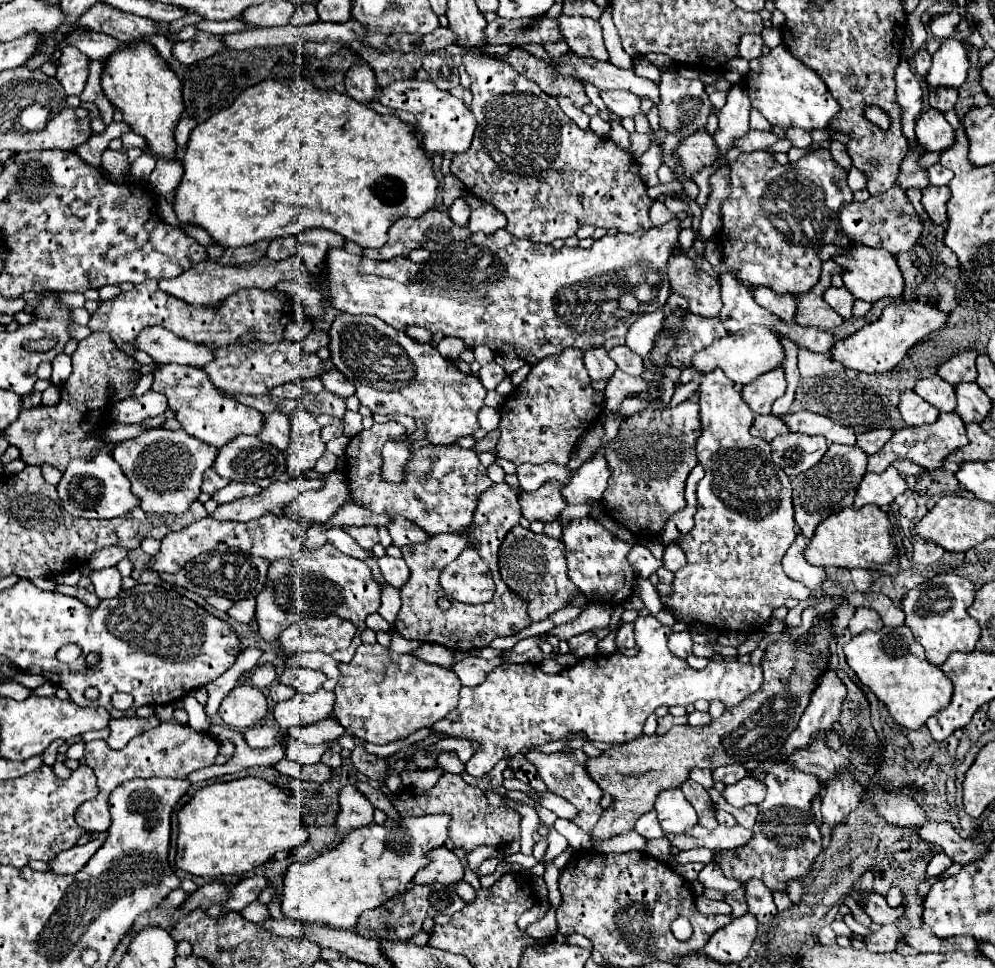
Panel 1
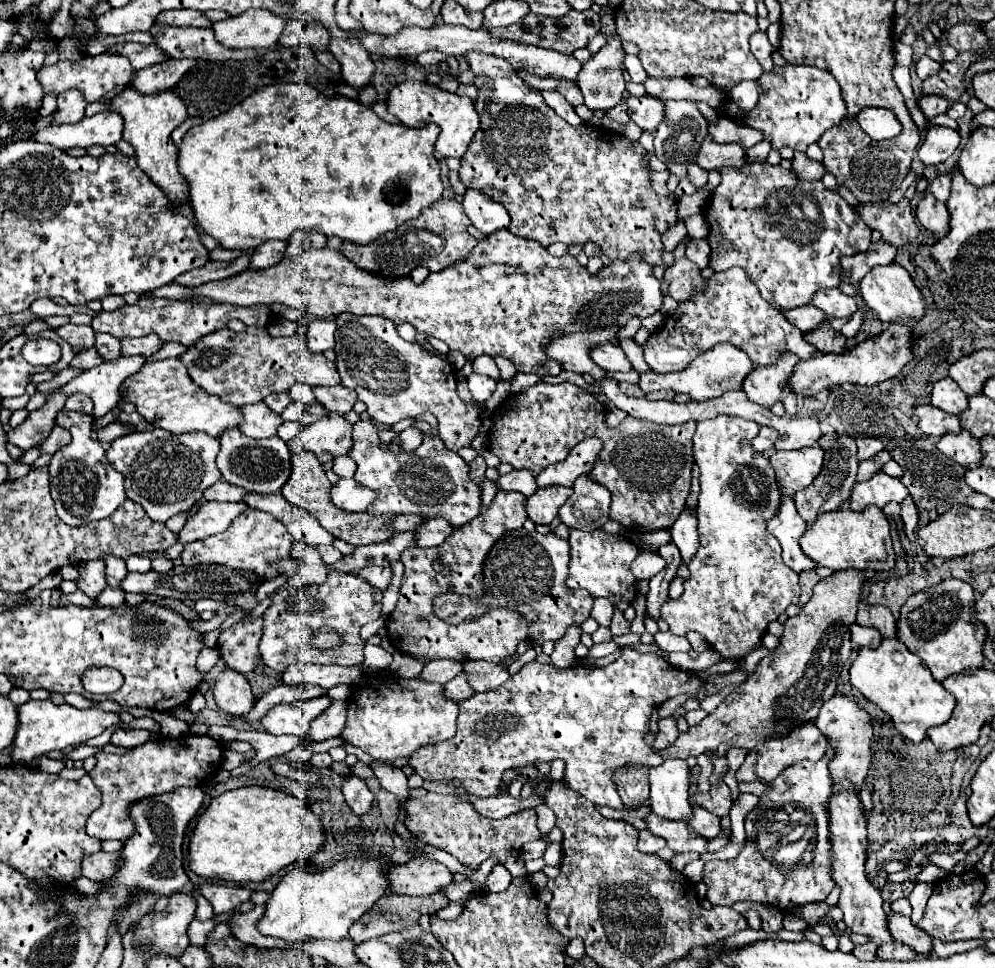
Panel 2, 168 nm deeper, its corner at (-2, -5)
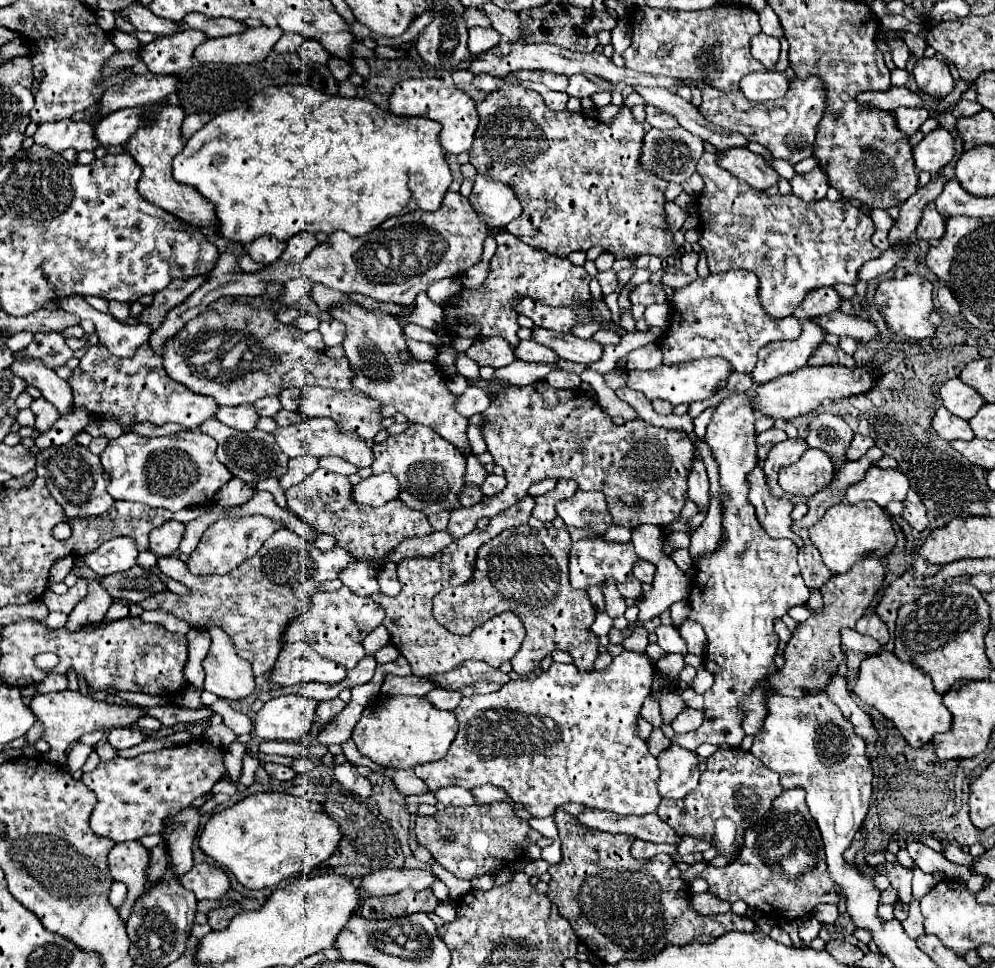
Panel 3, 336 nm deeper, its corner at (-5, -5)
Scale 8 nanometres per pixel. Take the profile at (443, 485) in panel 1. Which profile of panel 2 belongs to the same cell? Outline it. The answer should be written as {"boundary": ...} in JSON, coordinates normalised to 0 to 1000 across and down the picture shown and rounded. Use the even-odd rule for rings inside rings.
{"boundary":[[[368,434],[356,438],[356,459],[350,471],[358,477],[356,494],[378,508],[378,517],[370,523],[372,533],[384,531],[418,531],[422,535],[446,535],[452,543],[468,541],[482,531],[484,506],[472,494],[472,481],[446,461],[442,452],[426,450],[426,457],[416,467],[396,469],[382,463],[380,440]]]}

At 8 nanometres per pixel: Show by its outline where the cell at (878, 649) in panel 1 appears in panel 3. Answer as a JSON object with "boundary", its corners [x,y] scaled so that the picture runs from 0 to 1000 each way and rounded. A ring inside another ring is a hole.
{"boundary":[[[885,674],[869,680],[857,715],[867,727],[881,731],[891,744],[895,744],[918,773],[926,773],[940,758],[956,754],[956,738],[948,731],[948,719],[938,713],[936,700],[918,686],[904,684],[897,674]]]}

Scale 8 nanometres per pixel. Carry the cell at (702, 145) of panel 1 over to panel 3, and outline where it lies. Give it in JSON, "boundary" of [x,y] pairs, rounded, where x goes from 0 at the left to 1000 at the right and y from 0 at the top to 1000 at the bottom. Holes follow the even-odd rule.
{"boundary":[[[735,153],[731,157],[723,157],[723,155],[719,155],[719,157],[723,159],[723,171],[727,171],[729,176],[733,176],[743,186],[751,188],[755,194],[763,194],[765,198],[771,196],[771,194],[775,194],[775,192],[779,192],[783,188],[783,184],[785,184],[775,171],[771,171],[771,167],[769,167],[769,163],[765,159],[753,157],[751,153]]]}

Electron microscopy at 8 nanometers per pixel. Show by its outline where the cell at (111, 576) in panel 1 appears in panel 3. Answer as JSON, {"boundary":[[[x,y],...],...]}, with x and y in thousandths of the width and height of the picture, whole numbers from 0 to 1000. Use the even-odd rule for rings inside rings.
{"boundary":[[[122,554],[122,556],[106,560],[95,570],[81,574],[81,579],[95,593],[110,595],[110,593],[116,593],[116,591],[126,591],[132,585],[136,585],[138,572],[140,572],[138,560],[130,554]]]}

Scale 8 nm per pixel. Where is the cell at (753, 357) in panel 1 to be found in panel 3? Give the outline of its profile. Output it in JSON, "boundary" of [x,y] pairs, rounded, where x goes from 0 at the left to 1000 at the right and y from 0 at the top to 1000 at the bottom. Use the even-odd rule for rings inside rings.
{"boundary":[[[694,372],[686,376],[676,378],[662,378],[658,382],[632,382],[630,384],[630,399],[634,403],[646,405],[654,415],[656,413],[668,413],[676,419],[680,417],[694,417],[701,413],[709,413],[719,403],[721,395],[727,390],[733,390],[735,382],[731,372]]]}

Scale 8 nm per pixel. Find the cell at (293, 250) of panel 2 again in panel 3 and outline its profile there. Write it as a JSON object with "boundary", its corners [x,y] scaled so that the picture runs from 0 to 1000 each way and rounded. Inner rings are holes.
{"boundary":[[[301,240],[301,242],[296,242],[292,248],[288,248],[288,256],[286,256],[286,260],[282,262],[282,269],[284,269],[284,271],[290,271],[290,273],[298,273],[298,271],[303,271],[305,264],[309,264],[317,254],[319,254],[317,242]]]}

